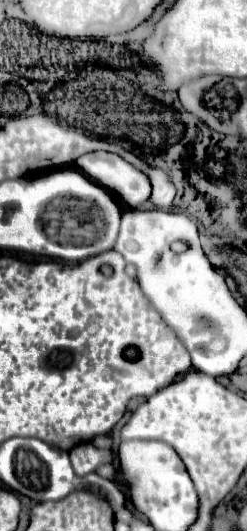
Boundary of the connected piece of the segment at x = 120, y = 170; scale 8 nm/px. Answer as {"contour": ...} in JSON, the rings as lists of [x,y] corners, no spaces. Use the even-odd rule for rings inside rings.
{"contour":[[[94,151],[82,155],[76,165],[90,181],[94,181],[94,185],[104,185],[106,189],[114,191],[124,205],[132,209],[142,209],[148,205],[152,191],[150,179],[120,155]]]}

